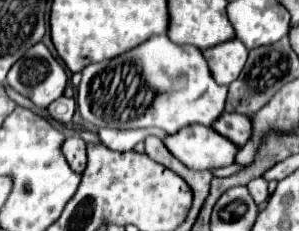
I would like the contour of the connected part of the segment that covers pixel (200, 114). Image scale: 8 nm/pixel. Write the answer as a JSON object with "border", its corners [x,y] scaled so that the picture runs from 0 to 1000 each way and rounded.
{"border":[[[552,147],[505,156],[492,182],[425,216],[405,242],[371,260],[318,268],[278,303],[271,364],[258,381],[258,459],[284,528],[311,537],[318,554],[538,554],[559,580],[585,580],[619,545],[679,537],[706,545],[746,485],[759,424],[759,372],[726,364],[706,338],[699,286],[652,199],[599,199],[572,182]]]}

